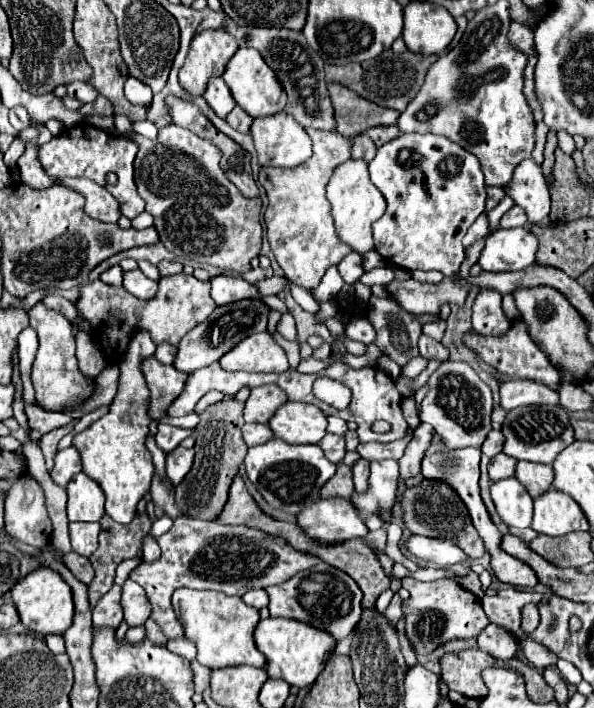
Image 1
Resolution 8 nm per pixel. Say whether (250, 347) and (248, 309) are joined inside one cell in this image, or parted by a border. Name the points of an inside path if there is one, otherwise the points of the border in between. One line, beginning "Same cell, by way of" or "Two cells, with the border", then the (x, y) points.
Two cells, with the border (219, 361), (226, 352), (233, 350), (234, 346), (237, 346), (244, 338), (266, 331)

